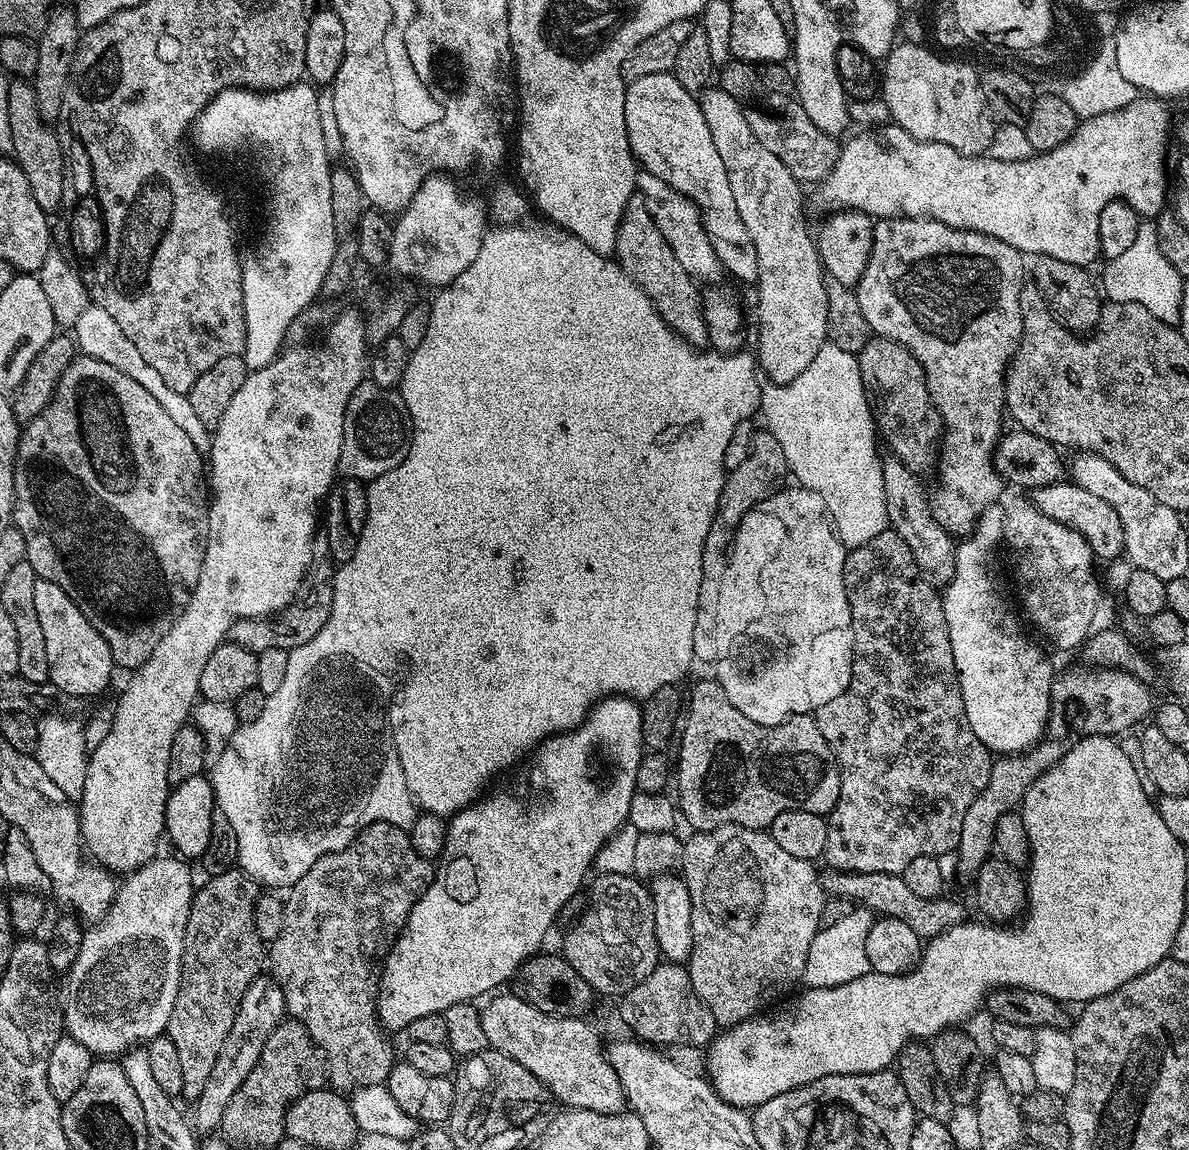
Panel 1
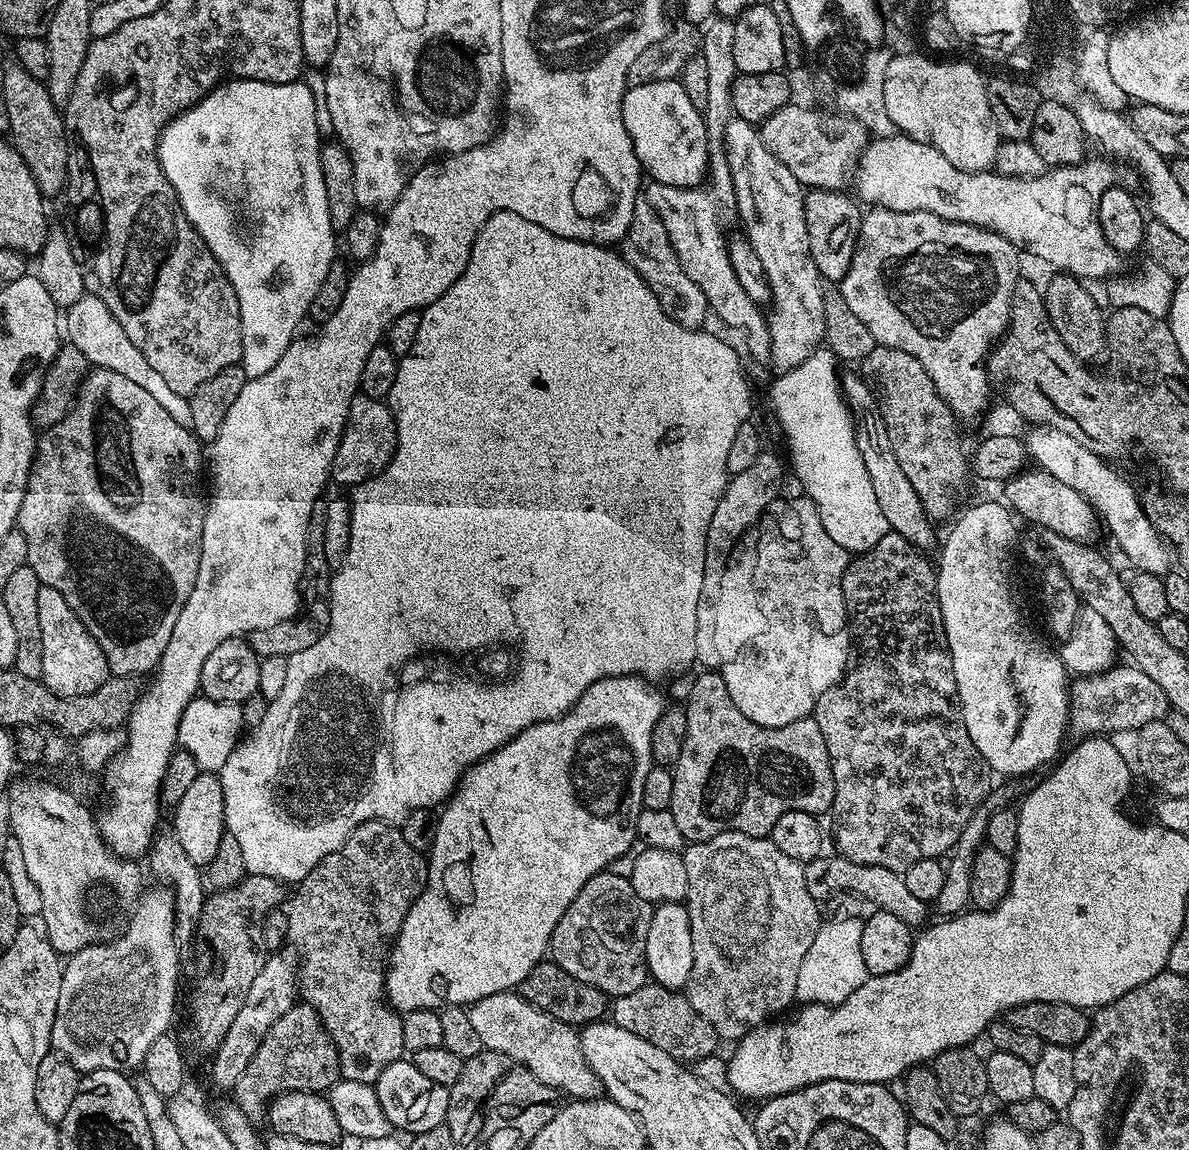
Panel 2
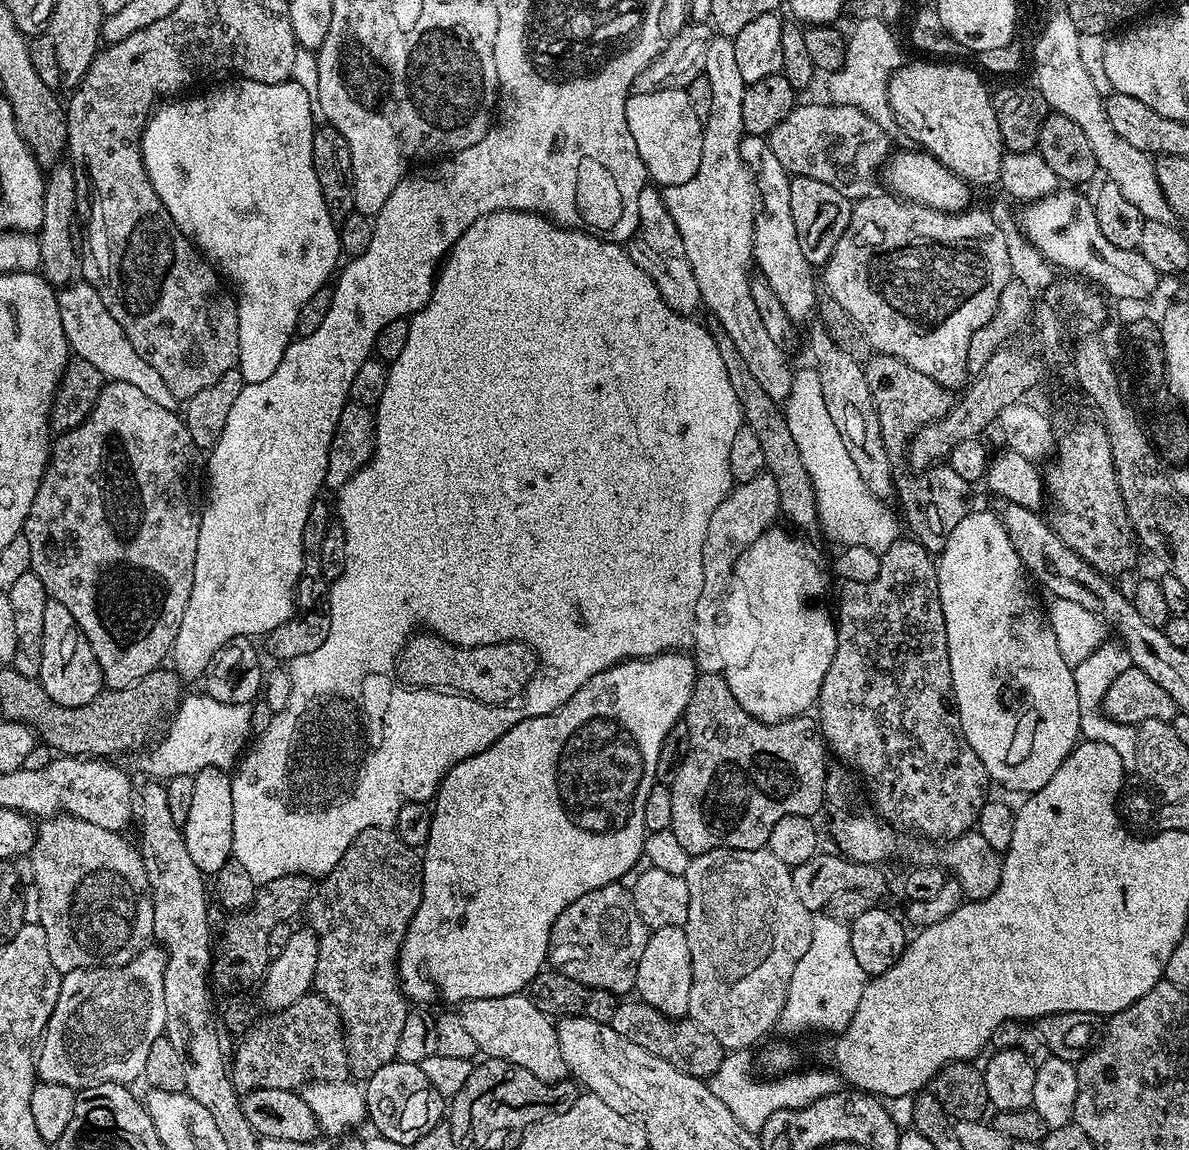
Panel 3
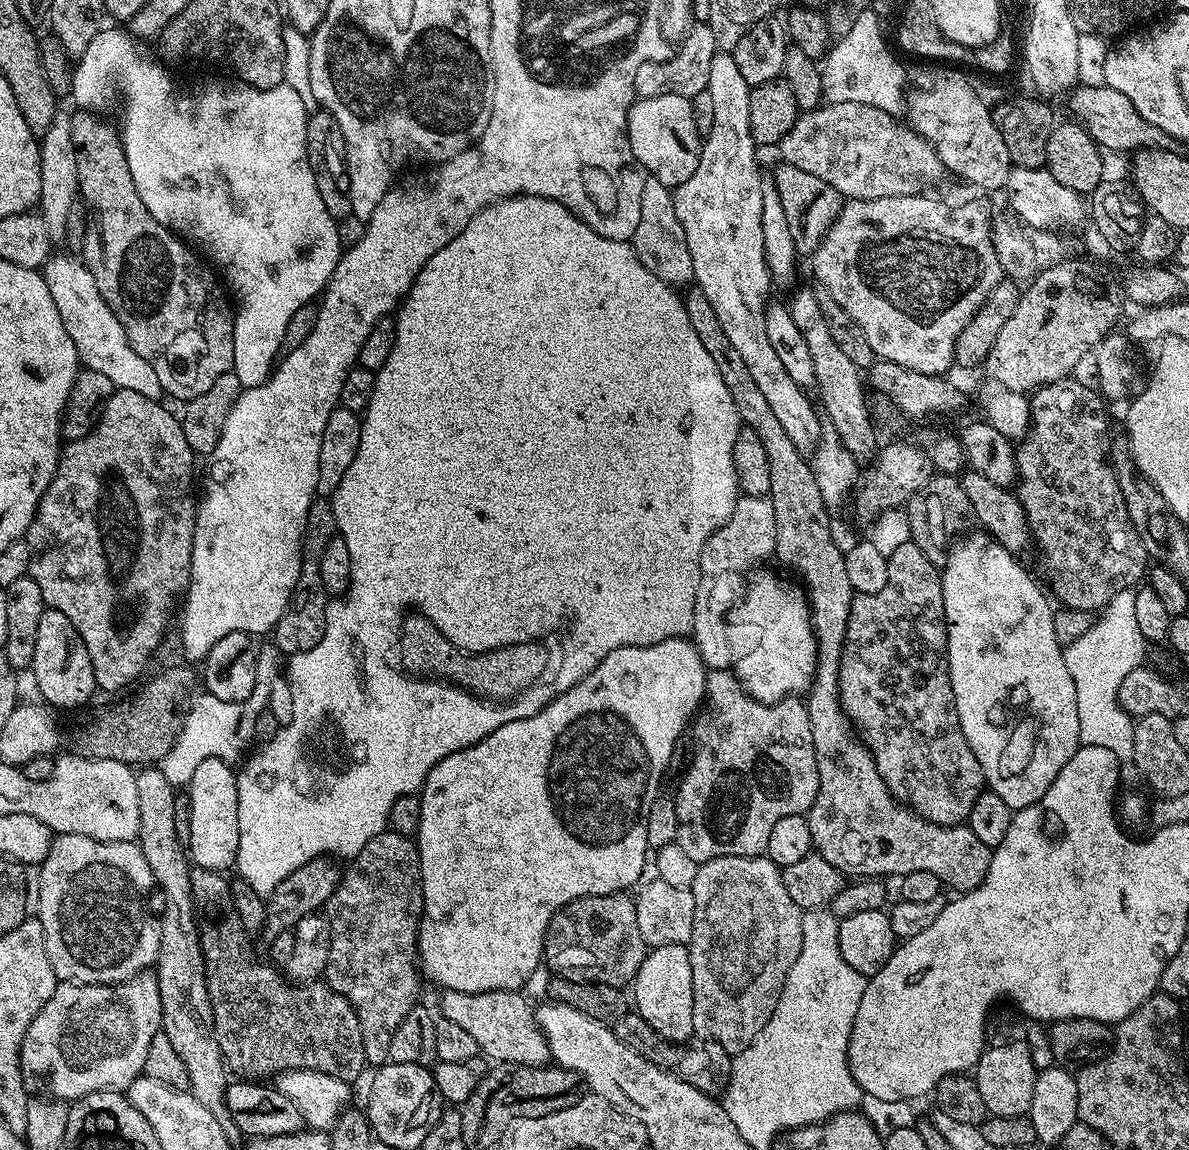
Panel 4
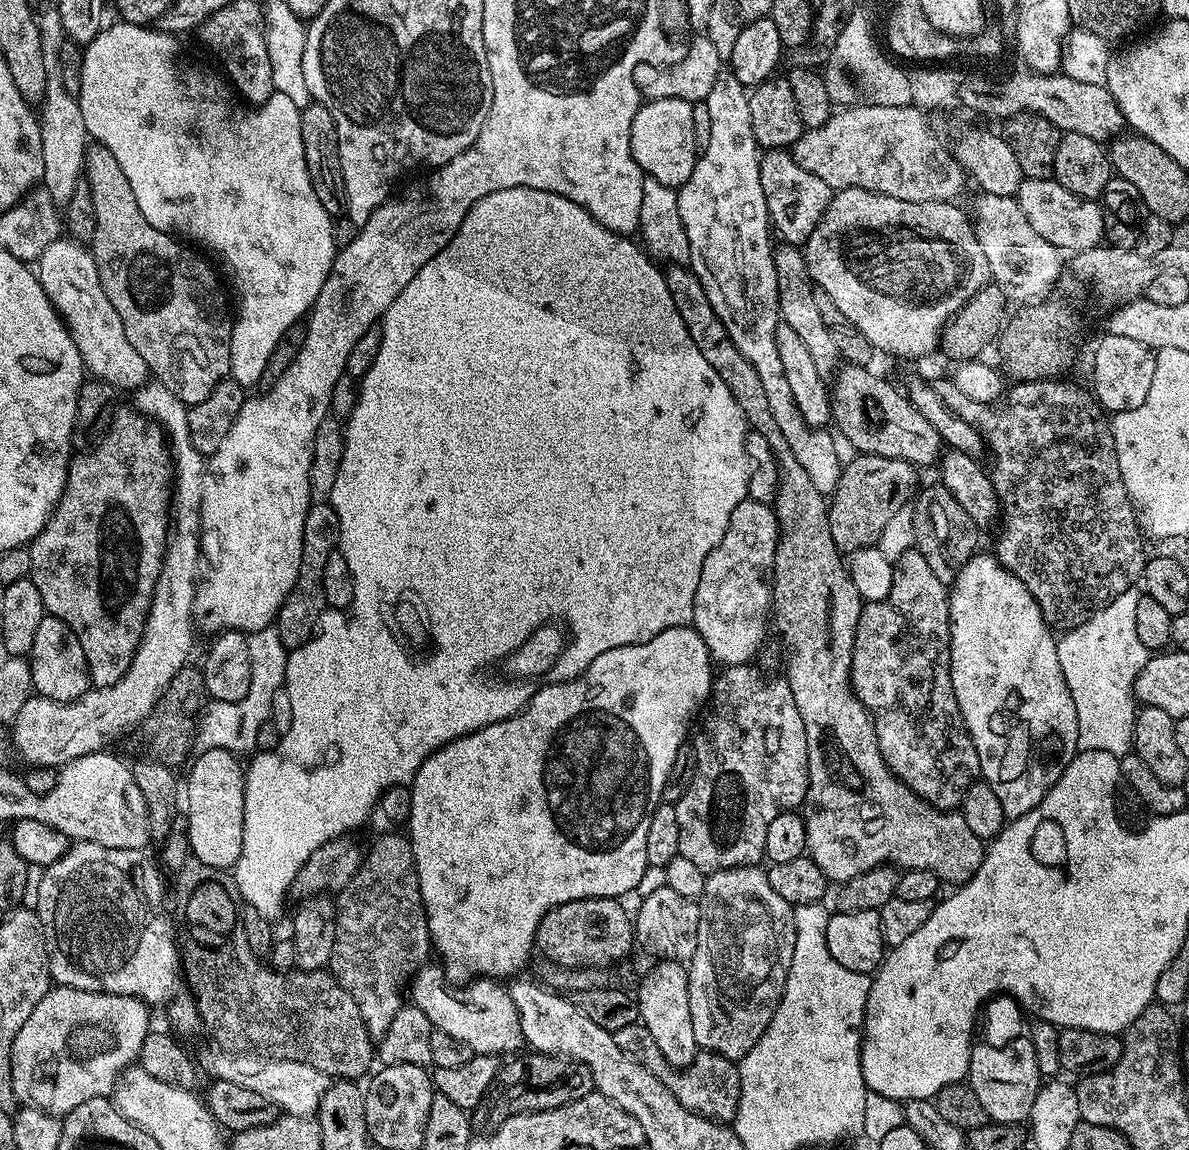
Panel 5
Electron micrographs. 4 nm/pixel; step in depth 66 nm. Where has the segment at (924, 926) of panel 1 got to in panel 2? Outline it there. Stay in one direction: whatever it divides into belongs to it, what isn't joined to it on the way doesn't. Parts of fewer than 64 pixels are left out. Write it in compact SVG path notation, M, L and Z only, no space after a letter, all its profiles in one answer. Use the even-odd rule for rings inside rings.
M821 854L804 864L804 877L806 878L806 890L810 890L810 898L817 902L827 902L834 894L849 892L852 896L858 896L865 905L873 909L894 914L894 918L902 918L909 926L923 925L924 919L930 912L929 905L921 902L910 890L906 890L906 882L901 873L890 870L886 866L866 866L855 864L839 854Z

